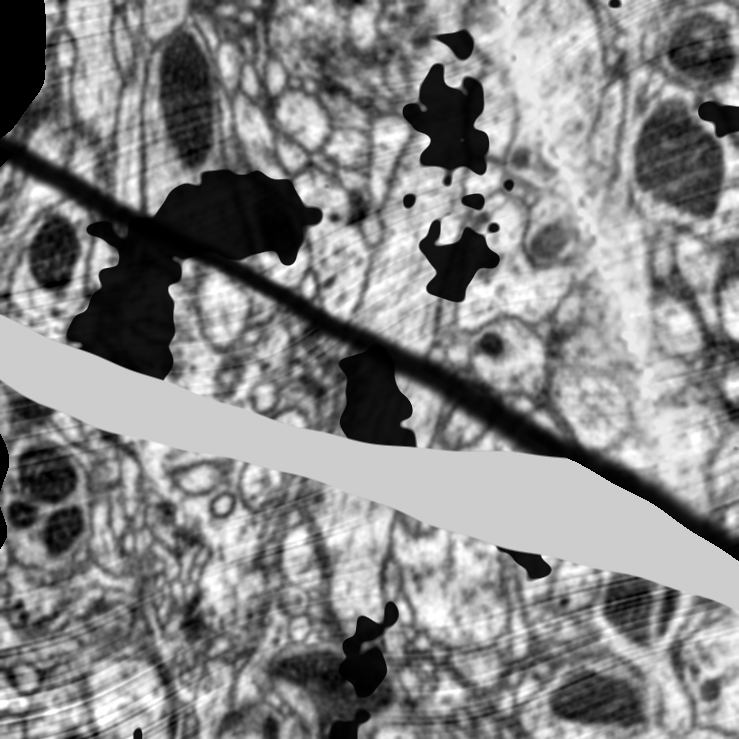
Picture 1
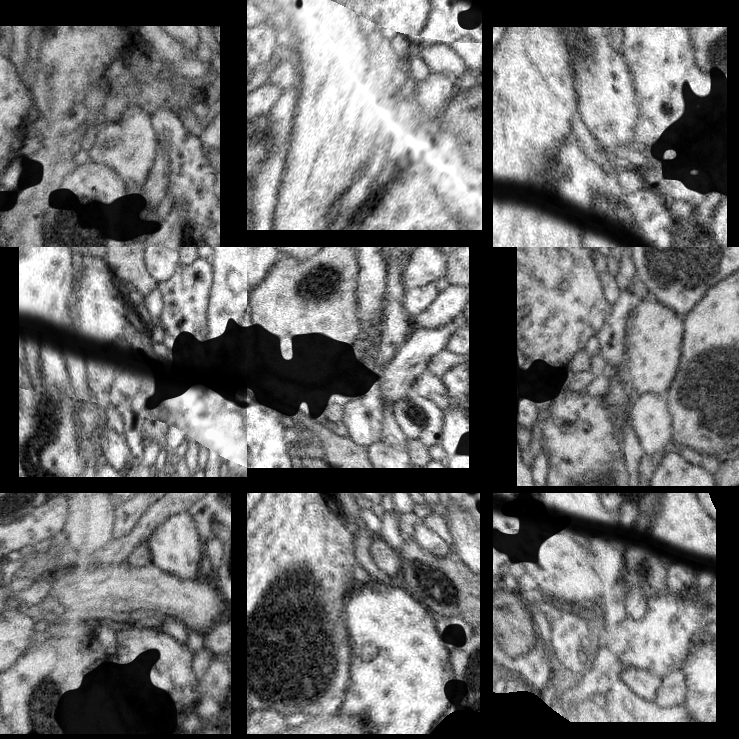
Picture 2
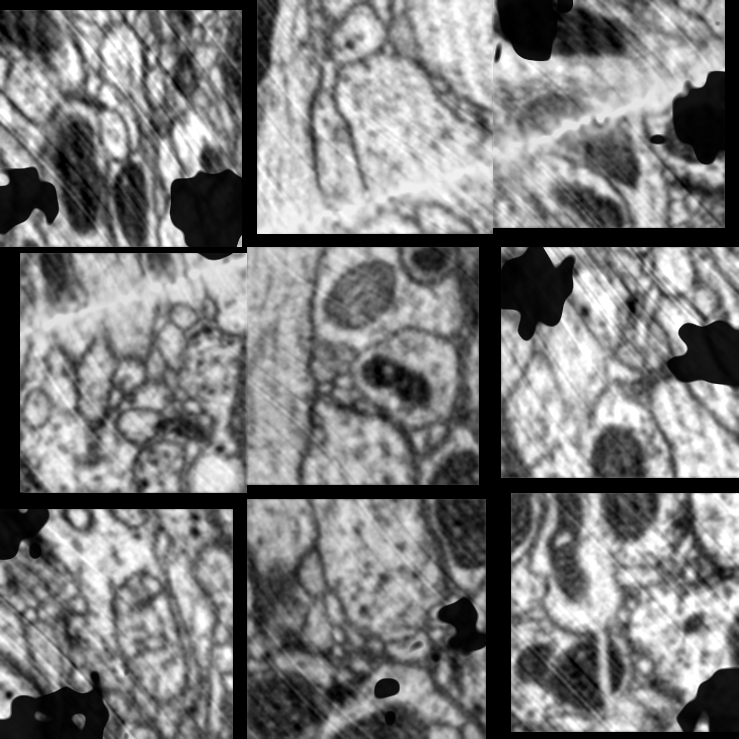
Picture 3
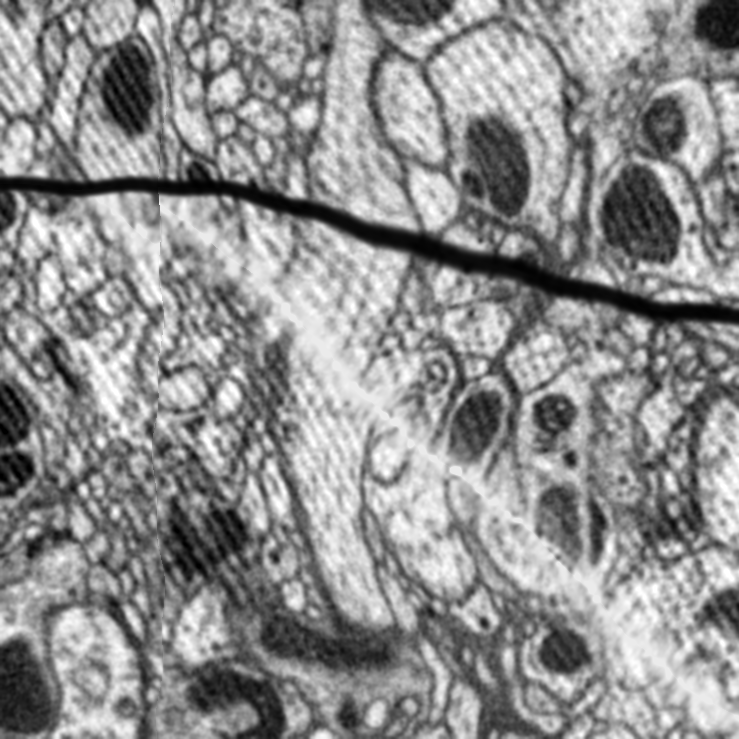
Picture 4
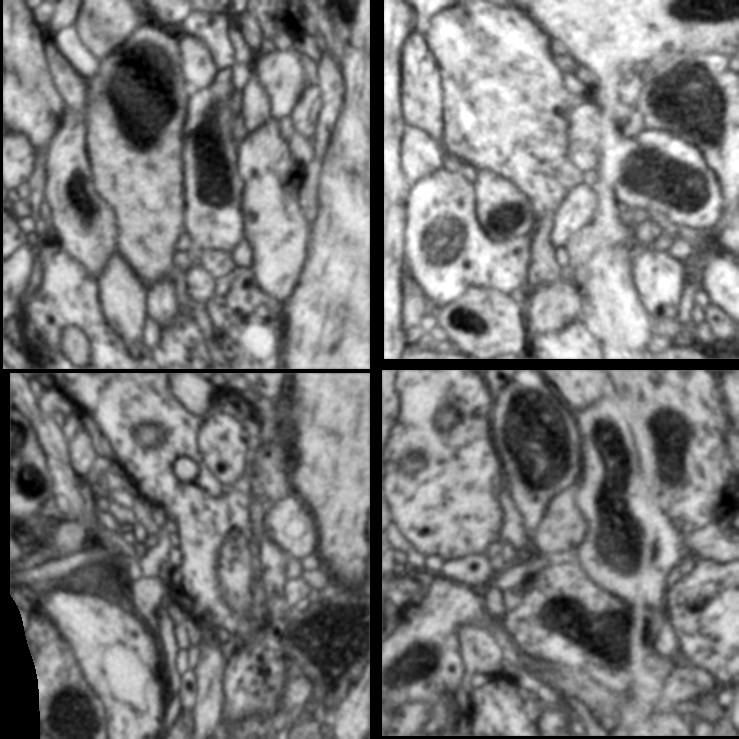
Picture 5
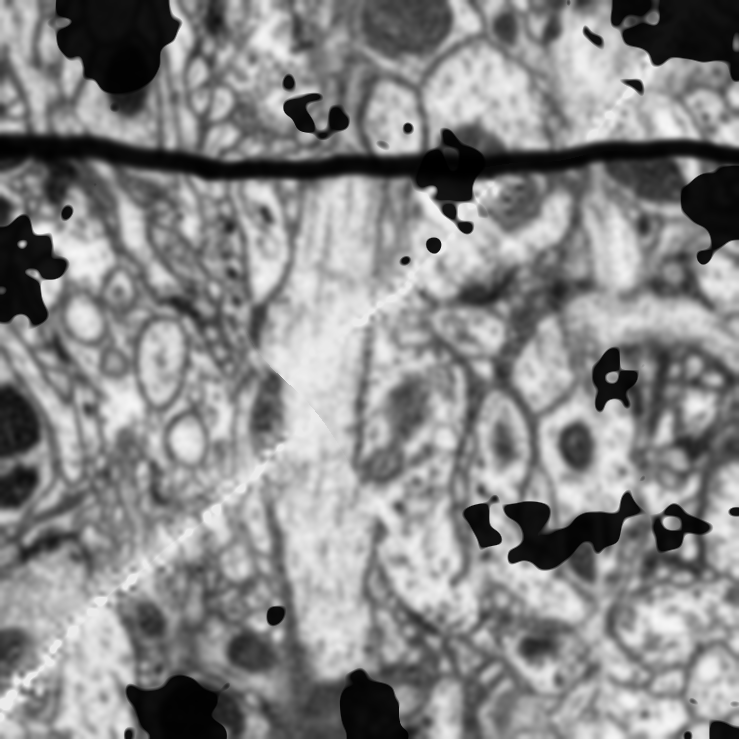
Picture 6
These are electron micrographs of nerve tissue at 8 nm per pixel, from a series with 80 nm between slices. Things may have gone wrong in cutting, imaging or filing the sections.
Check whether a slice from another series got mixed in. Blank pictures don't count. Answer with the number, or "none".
none

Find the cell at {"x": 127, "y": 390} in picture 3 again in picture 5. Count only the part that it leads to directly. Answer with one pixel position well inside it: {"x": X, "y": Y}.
{"x": 162, "y": 304}

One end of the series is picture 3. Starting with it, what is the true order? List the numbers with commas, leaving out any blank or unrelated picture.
3, 5, 1, 4, 6, 2

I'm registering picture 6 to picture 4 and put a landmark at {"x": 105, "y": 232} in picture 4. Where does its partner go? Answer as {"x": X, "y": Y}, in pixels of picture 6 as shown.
{"x": 102, "y": 236}

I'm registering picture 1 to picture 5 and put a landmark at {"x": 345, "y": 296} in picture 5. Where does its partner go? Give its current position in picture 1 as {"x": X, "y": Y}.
{"x": 398, "y": 305}

